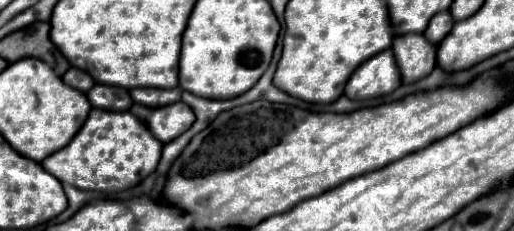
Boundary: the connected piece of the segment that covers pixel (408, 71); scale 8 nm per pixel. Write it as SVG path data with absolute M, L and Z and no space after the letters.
M401 35L393 41L393 53L401 69L403 83L413 83L437 65L437 47L425 35Z

